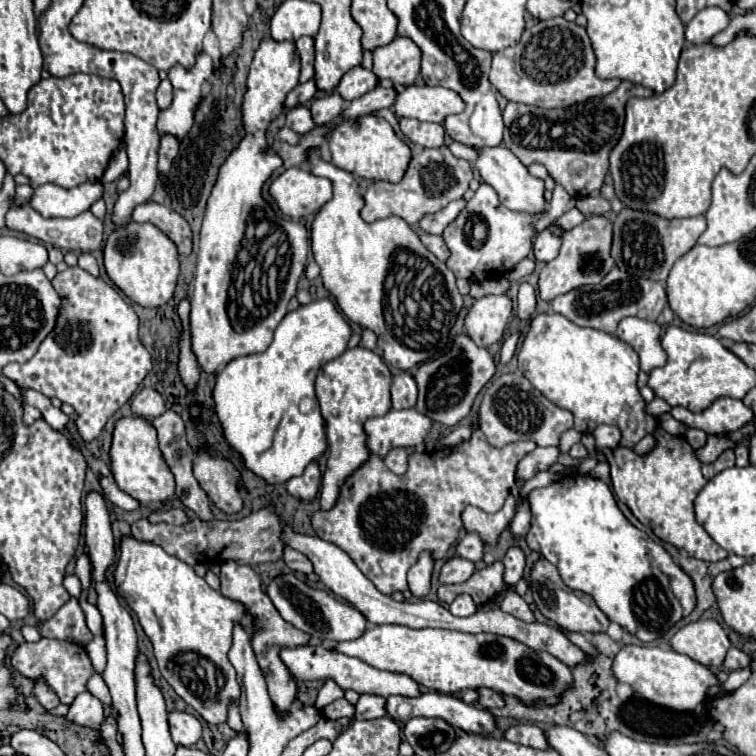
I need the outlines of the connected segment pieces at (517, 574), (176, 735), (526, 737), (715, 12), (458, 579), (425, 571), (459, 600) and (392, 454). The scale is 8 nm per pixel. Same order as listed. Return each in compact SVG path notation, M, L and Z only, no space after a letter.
M512 547L508 549L506 557L504 557L504 581L508 587L514 587L520 579L522 579L522 573L524 573L524 553L520 551L520 547Z
M174 711L174 713L170 713L168 721L170 721L172 739L174 739L176 745L192 747L202 737L202 725L200 725L200 721L196 717L190 717L188 713Z
M520 723L520 725L510 725L504 731L504 737L512 743L520 743L520 745L528 745L534 749L548 749L548 741L544 737L544 731L536 725L530 723Z
M708 7L696 13L692 21L686 23L686 41L692 45L700 45L710 41L714 35L724 31L728 27L730 19L728 13L720 7Z
M452 557L444 563L442 573L440 573L440 581L442 583L464 583L470 575L474 573L474 563L464 559L464 557Z
M422 553L418 563L414 567L410 567L408 571L408 587L412 591L412 595L416 597L426 597L430 591L430 579L432 579L432 557L430 553Z
M458 595L452 603L450 603L450 613L452 615L456 615L456 617L468 617L468 615L472 615L472 613L476 613L476 605L474 605L474 601L472 601L472 597L470 595Z
M396 447L396 449L390 449L388 455L384 457L384 463L386 467L396 473L396 475L402 475L408 467L408 453L404 447Z

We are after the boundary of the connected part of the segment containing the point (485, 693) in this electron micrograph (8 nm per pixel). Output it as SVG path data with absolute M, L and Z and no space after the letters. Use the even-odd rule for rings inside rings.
M478 689L480 697L478 697L478 703L486 709L492 709L492 707L504 707L504 697L492 689Z

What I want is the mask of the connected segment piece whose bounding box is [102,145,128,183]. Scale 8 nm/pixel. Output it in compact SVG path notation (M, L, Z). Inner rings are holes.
M124 145L116 151L116 155L110 159L110 165L102 177L102 183L110 183L110 181L116 181L120 179L128 169L128 157L126 157L126 151L124 151Z

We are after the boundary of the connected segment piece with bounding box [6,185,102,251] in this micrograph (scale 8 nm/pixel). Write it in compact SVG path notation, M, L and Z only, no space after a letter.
M16 185L16 195L12 209L6 213L6 227L26 233L34 239L40 239L42 243L52 243L54 247L60 247L62 251L96 251L102 245L102 221L96 219L90 211L72 217L72 219L44 219L40 213L30 209L26 205L26 199L30 199L32 187L30 185Z

